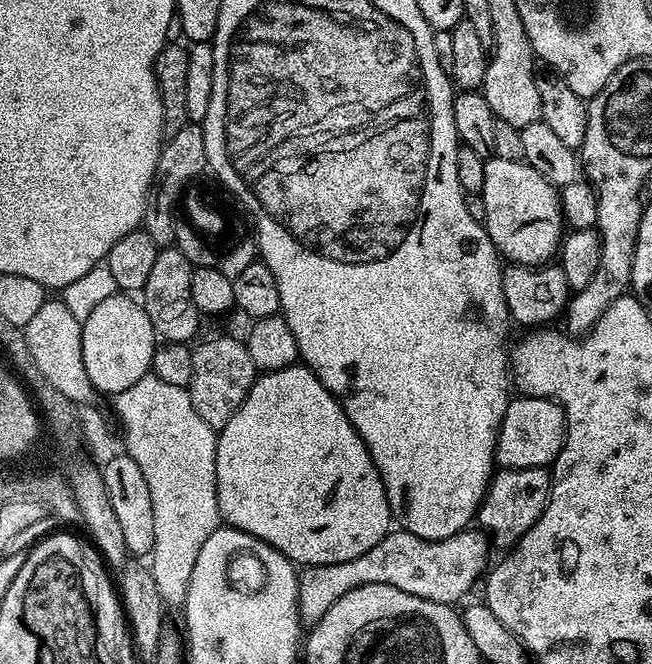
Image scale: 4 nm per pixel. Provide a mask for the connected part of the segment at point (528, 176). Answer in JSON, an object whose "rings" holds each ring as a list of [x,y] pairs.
{"rings":[[[493,155],[485,159],[484,165],[486,178],[482,195],[486,204],[486,216],[483,226],[494,242],[497,253],[505,261],[514,264],[543,266],[549,263],[557,255],[566,228],[556,185],[542,178],[538,170],[523,160],[507,160]]]}

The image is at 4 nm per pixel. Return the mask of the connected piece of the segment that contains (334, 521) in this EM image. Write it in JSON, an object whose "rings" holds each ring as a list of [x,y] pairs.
{"rings":[[[303,362],[257,375],[246,398],[216,437],[216,485],[221,521],[229,528],[254,534],[297,566],[350,562],[378,546],[394,524],[384,479],[358,430]]]}

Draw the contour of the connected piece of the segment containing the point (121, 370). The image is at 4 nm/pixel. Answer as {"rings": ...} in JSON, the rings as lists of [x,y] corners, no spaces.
{"rings":[[[117,294],[98,302],[81,330],[82,358],[86,373],[97,393],[115,394],[140,383],[149,375],[152,359],[158,347],[158,337],[143,303],[136,304],[131,295]]]}

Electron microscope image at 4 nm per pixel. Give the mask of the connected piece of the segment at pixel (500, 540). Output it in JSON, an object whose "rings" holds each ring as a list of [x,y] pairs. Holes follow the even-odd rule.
{"rings":[[[506,468],[497,471],[488,483],[488,493],[476,512],[475,523],[503,550],[511,549],[538,522],[546,510],[552,477],[548,468]],[[481,524],[481,525],[480,525]]]}

